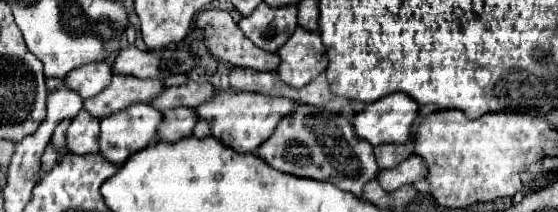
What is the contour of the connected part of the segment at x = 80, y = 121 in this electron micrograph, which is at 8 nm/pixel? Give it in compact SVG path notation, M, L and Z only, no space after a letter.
M82 110L70 126L70 132L66 136L68 150L74 154L90 154L98 152L98 134L100 134L100 120L86 114Z

